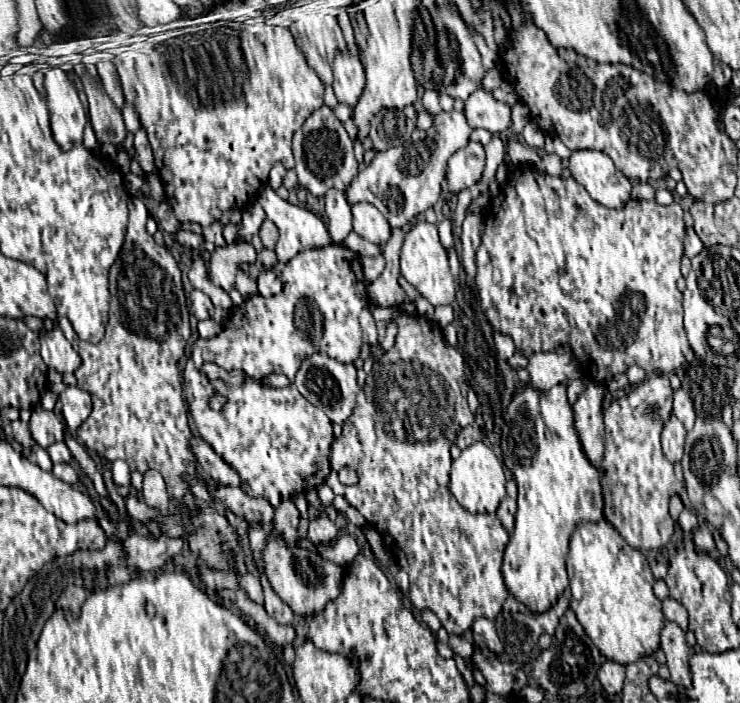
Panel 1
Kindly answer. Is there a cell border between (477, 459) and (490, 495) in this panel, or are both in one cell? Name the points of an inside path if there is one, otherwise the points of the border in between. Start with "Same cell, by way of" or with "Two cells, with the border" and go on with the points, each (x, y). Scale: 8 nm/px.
Same cell, by way of (479, 472)

